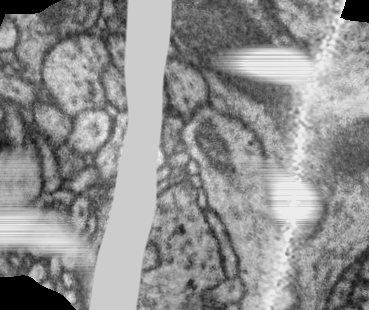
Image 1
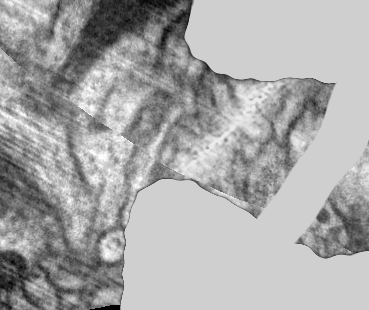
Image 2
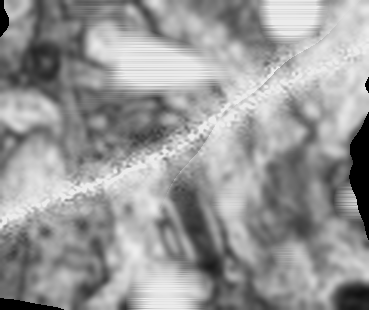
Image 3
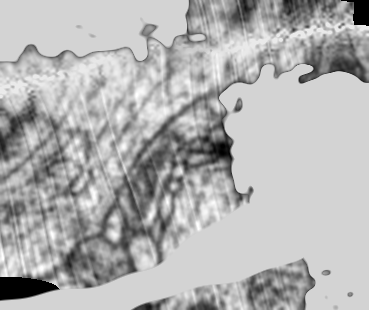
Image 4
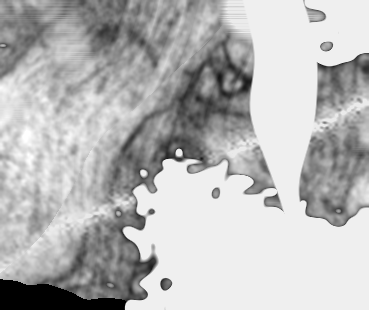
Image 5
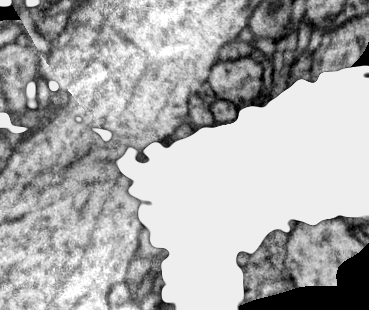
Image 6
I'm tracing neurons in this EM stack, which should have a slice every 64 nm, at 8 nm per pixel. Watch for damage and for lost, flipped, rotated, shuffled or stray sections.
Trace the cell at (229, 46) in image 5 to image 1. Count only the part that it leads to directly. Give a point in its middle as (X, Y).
(71, 75)

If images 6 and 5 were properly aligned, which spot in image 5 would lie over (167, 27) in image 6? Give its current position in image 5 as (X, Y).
(172, 19)

